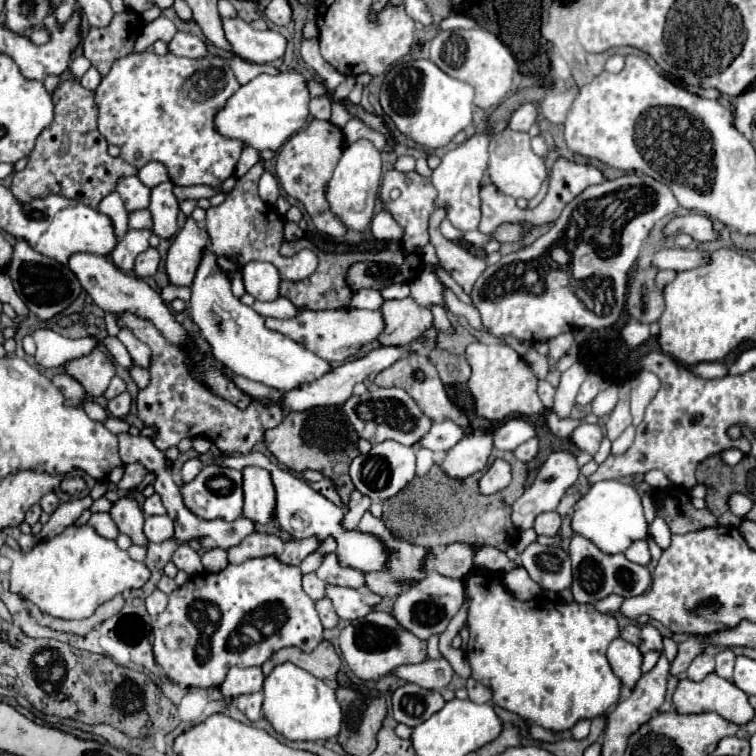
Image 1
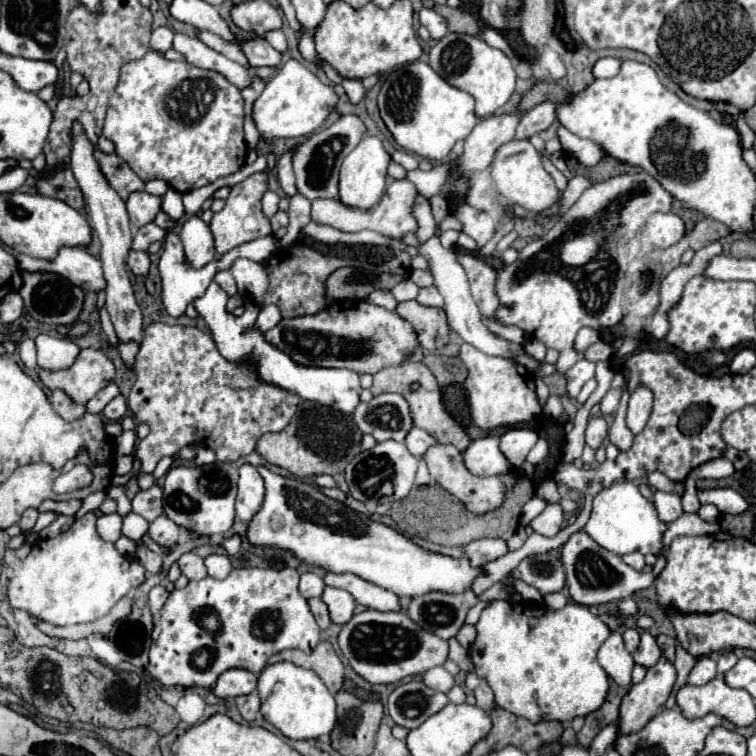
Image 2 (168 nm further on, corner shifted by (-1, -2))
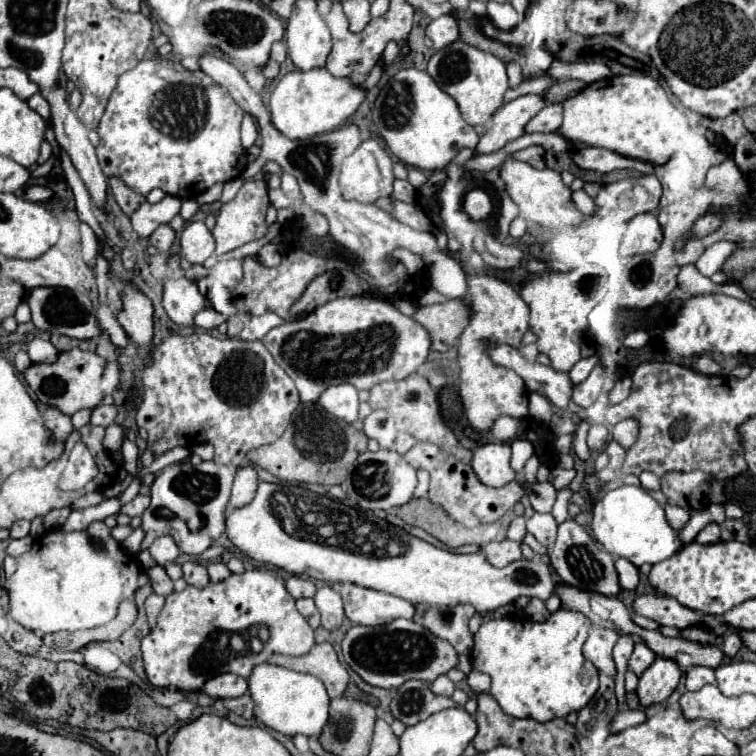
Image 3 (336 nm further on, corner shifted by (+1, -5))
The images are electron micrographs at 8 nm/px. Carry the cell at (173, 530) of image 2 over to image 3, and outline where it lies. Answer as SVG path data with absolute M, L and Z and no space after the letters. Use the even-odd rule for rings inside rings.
M164 535L164 537L158 537L158 539L150 545L150 553L152 553L152 557L156 559L158 565L164 565L164 563L174 561L174 559L180 555L180 549L178 549L178 545L172 541L172 537Z

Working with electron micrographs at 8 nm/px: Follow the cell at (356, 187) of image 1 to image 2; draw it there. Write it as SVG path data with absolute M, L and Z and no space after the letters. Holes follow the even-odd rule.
M364 136L362 142L344 158L340 168L340 200L358 210L370 210L386 188L386 168L390 154L384 150L378 136Z

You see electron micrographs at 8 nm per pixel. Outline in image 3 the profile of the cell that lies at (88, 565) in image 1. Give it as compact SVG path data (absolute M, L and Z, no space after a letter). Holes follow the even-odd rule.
M96 521L90 523L86 531L66 533L62 529L56 529L40 537L40 541L36 541L28 553L18 557L18 569L6 581L6 591L10 595L10 613L22 627L42 633L56 633L56 631L94 629L112 621L116 617L120 601L132 599L134 591L146 585L148 581L150 577L146 575L138 559L134 555L128 555L120 547L120 543L112 539L110 529L102 521ZM92 537L98 537L104 543L104 547L96 549L92 545Z

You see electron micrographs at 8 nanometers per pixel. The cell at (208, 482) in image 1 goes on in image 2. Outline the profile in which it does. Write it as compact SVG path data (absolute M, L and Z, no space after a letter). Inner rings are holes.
M214 462L216 466L178 466L166 474L164 512L178 526L198 536L214 536L230 530L234 522L234 500L238 470L230 462Z

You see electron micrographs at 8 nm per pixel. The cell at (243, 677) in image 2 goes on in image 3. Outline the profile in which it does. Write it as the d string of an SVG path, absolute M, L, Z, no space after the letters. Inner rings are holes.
M222 673L222 675L216 675L216 677L208 679L202 689L214 699L240 697L248 691L248 681L234 675L234 673Z

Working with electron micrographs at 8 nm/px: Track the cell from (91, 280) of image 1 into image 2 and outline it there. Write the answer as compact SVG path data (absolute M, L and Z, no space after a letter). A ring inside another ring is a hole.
M62 248L54 262L30 258L26 254L18 254L16 260L22 270L28 272L50 270L68 278L72 284L80 286L82 290L90 290L90 292L106 290L106 280L102 278L102 264L84 248Z

